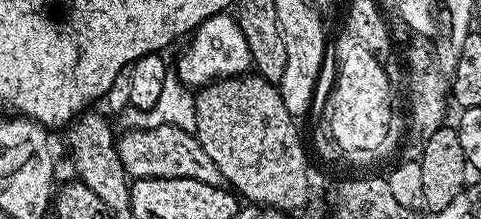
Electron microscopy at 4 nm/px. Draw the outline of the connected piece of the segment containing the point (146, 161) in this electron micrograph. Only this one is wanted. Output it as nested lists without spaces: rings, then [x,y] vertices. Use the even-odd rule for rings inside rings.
[[[157,125],[154,129],[130,128],[129,133],[120,134],[116,142],[117,154],[130,178],[143,179],[195,179],[199,183],[221,185],[219,167],[211,163],[207,151],[199,147],[196,136],[178,125]]]

